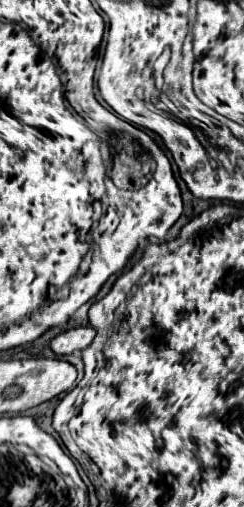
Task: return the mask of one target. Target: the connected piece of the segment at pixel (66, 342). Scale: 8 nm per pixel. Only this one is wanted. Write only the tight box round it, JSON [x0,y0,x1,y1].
[51,326,95,356]

